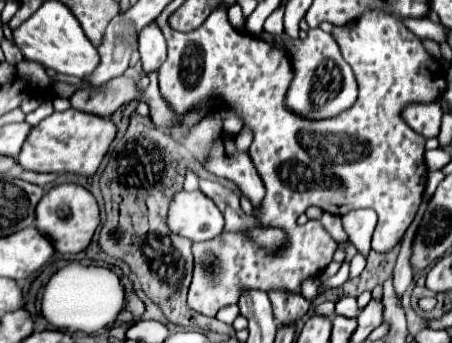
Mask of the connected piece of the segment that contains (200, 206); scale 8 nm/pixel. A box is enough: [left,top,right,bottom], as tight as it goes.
[168,190,224,242]

